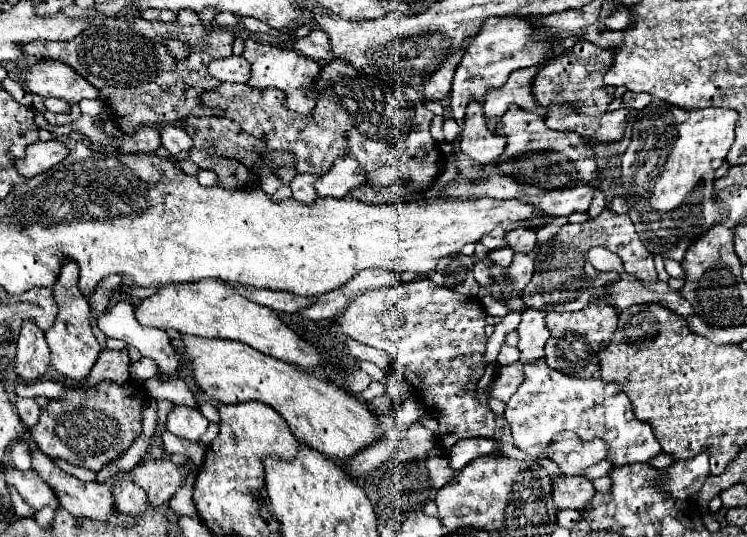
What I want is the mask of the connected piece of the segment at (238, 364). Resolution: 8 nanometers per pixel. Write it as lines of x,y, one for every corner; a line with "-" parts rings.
181,334
183,344
185,344
185,360
191,364
191,372
193,378
197,382
197,386
217,404
239,404
239,402
249,402
249,400
259,400
265,402
269,406
273,406
289,424
291,432
295,434
295,438
301,442
305,440
305,444
309,444
311,448
325,452
325,456
333,456
333,458
351,458
353,454
357,454
361,448
369,446
371,442
377,440
377,436
381,434
375,416
365,408
363,402
359,402
353,396
347,396
341,388
337,388
333,382
327,380
319,380
317,376
297,368
295,364
271,358
263,352
253,350
251,346
243,344
243,342
233,342
233,340
213,340
213,338
197,338
197,336
189,336
189,334

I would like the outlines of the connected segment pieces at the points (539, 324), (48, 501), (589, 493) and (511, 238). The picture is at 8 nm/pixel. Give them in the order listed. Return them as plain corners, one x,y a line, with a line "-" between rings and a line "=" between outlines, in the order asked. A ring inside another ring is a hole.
527,308
521,314
521,324
517,328
519,332
519,344
517,348
521,350
521,362
531,362
537,358
543,358
545,352
545,342
549,340
549,330
545,326
545,312
=
5,466
3,474
5,474
7,486
17,488
17,492
23,496
23,500
29,502
35,510
41,510
43,506
51,506
51,508
59,506
53,490
39,478
39,474
35,470
21,472
13,466
=
559,476
553,480
553,502
559,510
577,508
581,510
595,496
593,482
585,476
=
515,228
505,234
507,236
507,246
511,246
515,252
531,252
535,242
537,242
537,230
535,228

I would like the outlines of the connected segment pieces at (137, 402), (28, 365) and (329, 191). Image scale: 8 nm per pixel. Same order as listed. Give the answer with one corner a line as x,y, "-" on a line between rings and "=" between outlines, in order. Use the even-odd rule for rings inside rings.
103,380
97,388
67,386
61,398
51,400
49,406
41,410
41,418
29,428
29,434
47,456
101,470
107,462
119,458
141,434
141,408
145,400
147,394
141,382
125,382
121,386
=
33,320
25,322
21,334
17,338
17,356
15,356
15,372
33,382
41,378
49,368
49,346
45,342
45,332
33,324
=
341,156
333,164
331,172
327,172
325,176
321,176
317,180
315,190
317,190
319,198
345,198
353,188
357,188
365,182
367,182
367,178
365,178
359,162
349,156

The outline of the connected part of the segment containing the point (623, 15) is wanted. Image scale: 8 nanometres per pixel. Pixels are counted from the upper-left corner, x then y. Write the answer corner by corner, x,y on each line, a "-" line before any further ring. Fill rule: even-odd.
619,8
607,22
605,22
605,26
609,28
609,30
625,30
629,24
631,24
631,14
629,14
629,10
627,8

